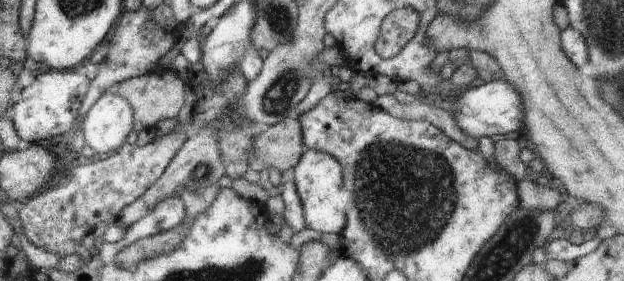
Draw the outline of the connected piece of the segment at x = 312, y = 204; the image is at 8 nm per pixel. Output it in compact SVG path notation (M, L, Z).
M309 149L301 154L294 167L294 184L300 197L306 224L320 234L334 232L341 234L346 224L345 214L341 209L340 196L343 185L342 165L330 154Z

